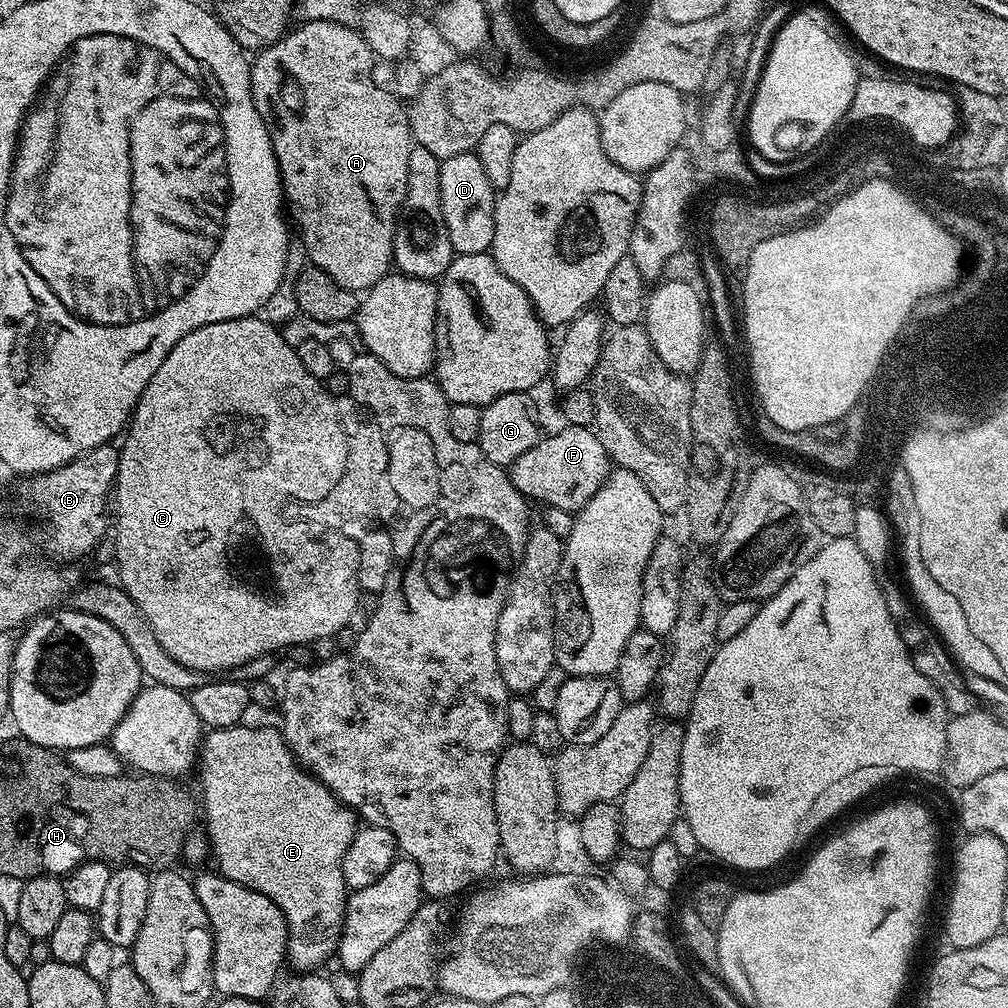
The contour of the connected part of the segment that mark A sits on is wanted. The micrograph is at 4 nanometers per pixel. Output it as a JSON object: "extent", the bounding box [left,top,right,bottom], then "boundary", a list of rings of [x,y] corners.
{"extent":[252,20,414,294],"boundary":[[[304,20],[284,33],[284,37],[271,44],[269,48],[257,51],[252,65],[252,97],[258,114],[268,123],[268,133],[274,146],[276,161],[280,167],[280,180],[284,184],[284,198],[287,211],[296,219],[300,227],[298,239],[305,244],[306,254],[311,267],[326,270],[338,286],[357,294],[363,294],[379,282],[383,276],[389,275],[393,267],[392,247],[396,225],[400,219],[400,210],[406,198],[406,182],[410,170],[410,150],[414,146],[412,131],[408,125],[408,113],[405,105],[392,95],[387,87],[379,88],[372,81],[372,63],[374,57],[370,46],[355,27],[332,21]]]}

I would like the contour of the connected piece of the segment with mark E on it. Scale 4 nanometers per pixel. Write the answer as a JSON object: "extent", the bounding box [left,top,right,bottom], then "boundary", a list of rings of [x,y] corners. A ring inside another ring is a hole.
{"extent":[198,726,358,974],"boundary":[[[237,726],[234,728],[213,728],[203,737],[198,757],[198,773],[200,772],[200,788],[204,791],[204,804],[202,800],[202,824],[208,827],[206,839],[210,845],[211,855],[216,856],[216,864],[219,875],[228,880],[238,882],[258,894],[266,894],[278,910],[282,910],[284,921],[288,923],[288,951],[286,960],[289,965],[293,964],[295,971],[300,974],[308,974],[319,964],[324,964],[328,959],[333,959],[334,953],[340,946],[340,931],[344,925],[344,908],[348,905],[349,890],[344,885],[342,878],[342,858],[346,850],[350,850],[350,842],[358,831],[358,817],[352,809],[340,803],[340,799],[326,787],[320,780],[317,780],[313,773],[308,772],[301,766],[295,754],[288,748],[283,735],[272,728],[244,728]]]}

